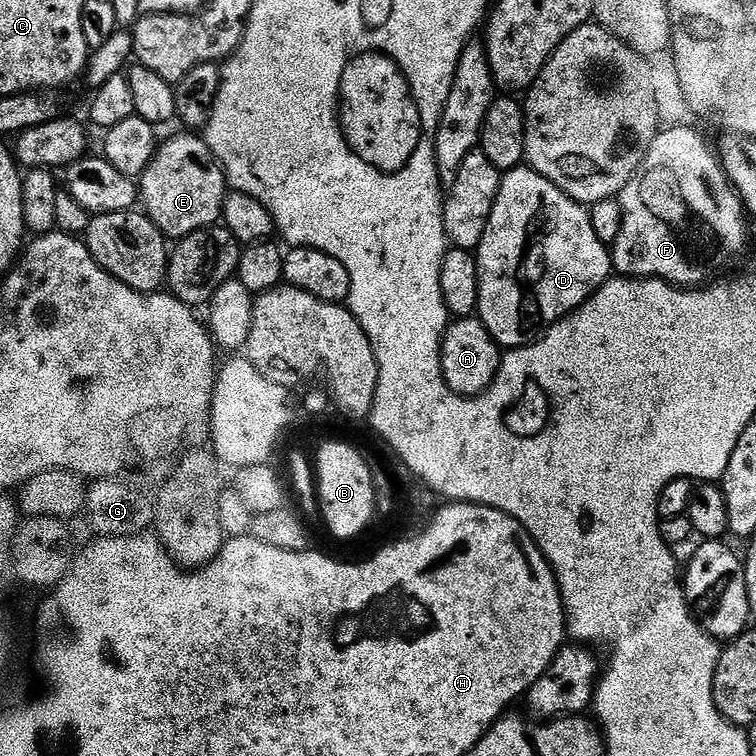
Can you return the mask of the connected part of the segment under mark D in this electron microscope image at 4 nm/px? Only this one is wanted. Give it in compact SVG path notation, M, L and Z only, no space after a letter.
M531 166L503 173L482 242L475 248L474 255L478 266L475 315L504 350L524 346L530 338L583 306L614 272L609 245L603 244L598 234L594 234L588 208L570 199L557 184Z

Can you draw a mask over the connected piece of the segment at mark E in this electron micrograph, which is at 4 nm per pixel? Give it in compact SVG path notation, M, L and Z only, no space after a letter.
M184 130L181 136L172 136L168 141L157 147L150 166L138 177L138 200L143 211L159 226L165 237L179 242L189 232L196 232L200 228L213 227L221 219L224 211L226 195L226 177L224 169L216 163L215 156L208 151L208 144L203 135L193 134Z

